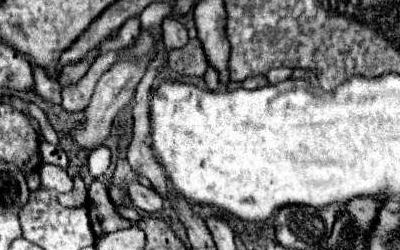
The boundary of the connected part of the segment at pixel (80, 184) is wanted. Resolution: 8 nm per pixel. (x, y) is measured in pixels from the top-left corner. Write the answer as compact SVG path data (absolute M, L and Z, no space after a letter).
M76 175L76 177L74 177L74 189L68 191L68 193L58 193L56 199L58 199L58 203L60 203L62 207L76 209L76 207L84 207L84 205L86 205L86 195L88 195L86 185L84 185L84 181Z

